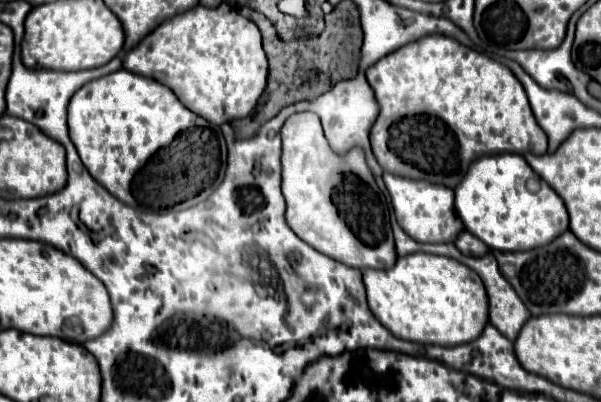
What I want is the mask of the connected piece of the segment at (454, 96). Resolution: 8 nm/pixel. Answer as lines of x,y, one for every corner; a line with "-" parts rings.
429,34
405,44
393,54
381,58
377,64
369,66
367,82
373,88
381,108
371,128
371,148
383,170
455,188
477,156
501,152
547,152
547,136
539,128
529,108
527,94
515,74
501,62
459,44
455,38

